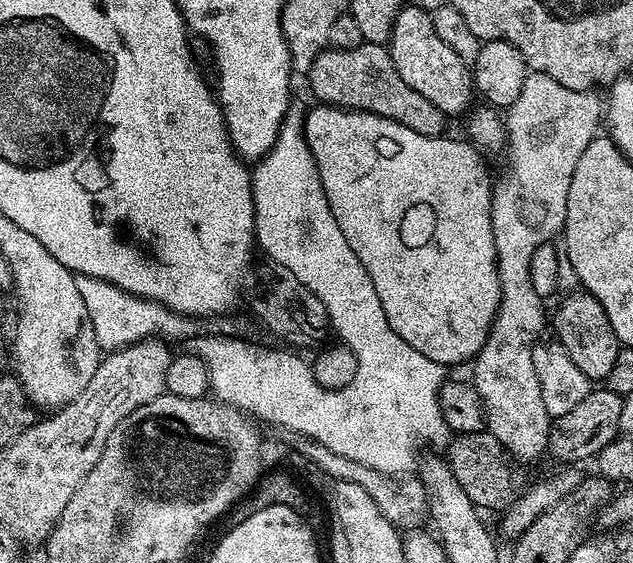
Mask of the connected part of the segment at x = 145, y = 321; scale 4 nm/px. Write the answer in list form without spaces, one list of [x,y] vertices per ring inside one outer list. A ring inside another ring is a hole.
[[[82,274],[77,277],[76,283],[78,293],[86,304],[86,312],[90,312],[90,324],[94,324],[94,336],[101,351],[120,350],[153,336],[159,336],[172,344],[184,344],[189,338],[198,338],[205,333],[205,323],[200,318],[177,314],[175,310],[170,310],[153,299],[139,298],[138,295],[126,292],[102,278],[91,278]]]

